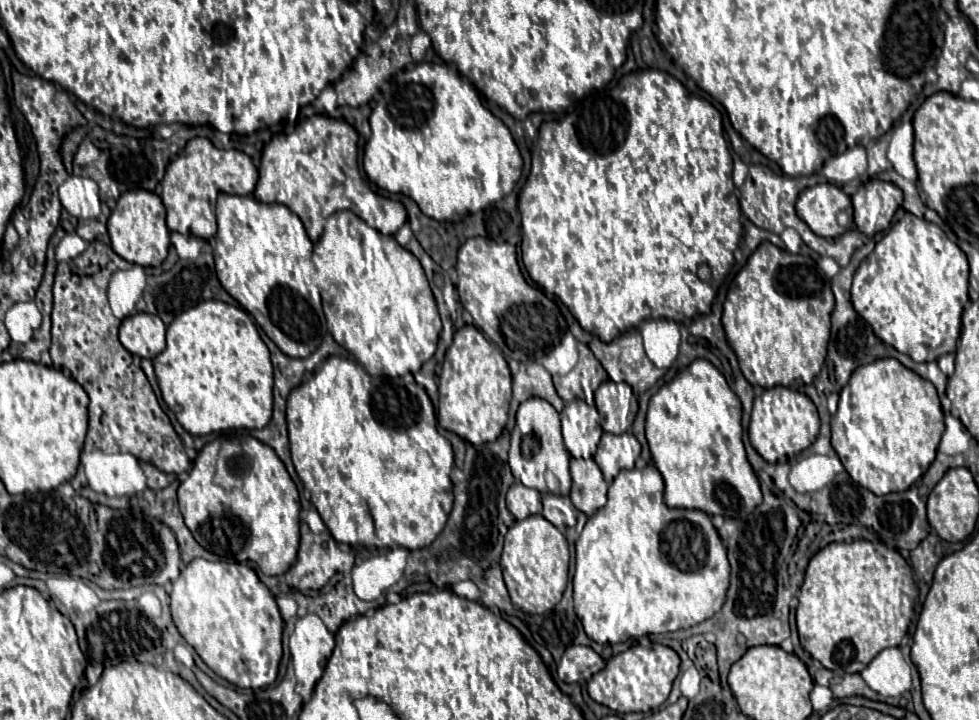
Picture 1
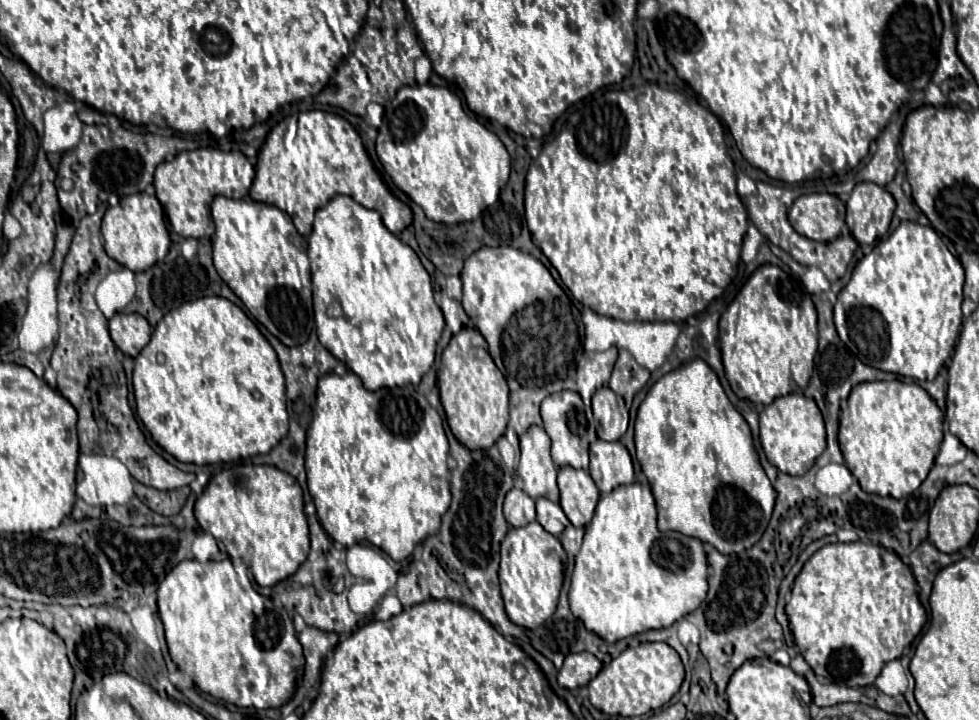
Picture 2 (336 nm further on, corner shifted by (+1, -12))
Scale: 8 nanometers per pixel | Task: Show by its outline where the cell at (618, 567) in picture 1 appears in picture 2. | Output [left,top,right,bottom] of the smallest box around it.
[569,482,707,642]

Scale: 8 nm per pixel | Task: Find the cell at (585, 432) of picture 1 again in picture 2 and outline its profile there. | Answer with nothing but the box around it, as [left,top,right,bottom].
[541,390,598,470]

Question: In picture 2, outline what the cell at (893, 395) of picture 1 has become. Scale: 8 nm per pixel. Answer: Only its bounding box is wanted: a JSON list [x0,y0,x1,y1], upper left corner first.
[838,380,945,498]

